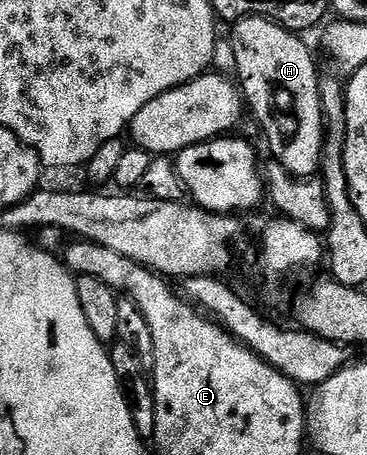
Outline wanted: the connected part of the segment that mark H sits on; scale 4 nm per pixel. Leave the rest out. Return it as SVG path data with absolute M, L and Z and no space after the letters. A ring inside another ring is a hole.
M245 16L234 21L232 28L235 29L229 33L229 39L233 54L237 54L237 70L234 75L250 115L251 112L255 115L255 120L267 139L267 148L271 151L270 159L285 166L285 170L293 176L314 177L319 171L325 129L319 93L321 69L315 65L315 56L303 41L306 39L302 35L285 30L279 24L274 24L266 16Z

